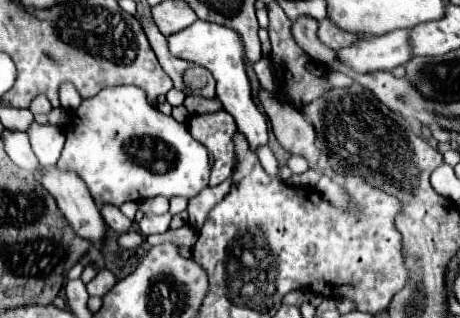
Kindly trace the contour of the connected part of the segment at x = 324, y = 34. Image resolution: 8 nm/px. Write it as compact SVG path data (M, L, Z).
M326 18L320 22L320 28L318 28L318 38L334 48L334 50L340 50L340 48L348 48L352 46L356 40L362 38L362 34L346 34L346 30L340 30L338 26L332 26L332 20Z

